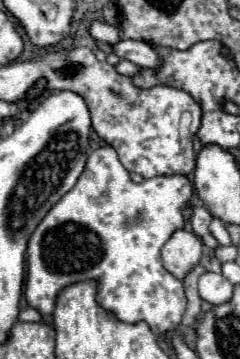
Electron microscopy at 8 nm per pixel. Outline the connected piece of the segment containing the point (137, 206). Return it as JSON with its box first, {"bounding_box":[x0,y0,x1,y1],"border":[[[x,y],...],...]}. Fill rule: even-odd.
{"bounding_box":[24,145,194,335],"border":[[[110,145],[92,151],[76,185],[48,211],[28,241],[28,279],[24,291],[28,305],[42,315],[50,315],[62,287],[76,281],[98,279],[96,299],[106,311],[116,313],[118,319],[126,323],[146,321],[156,335],[176,329],[186,309],[186,297],[182,281],[164,269],[160,249],[176,229],[184,227],[182,211],[184,205],[192,201],[192,195],[194,187],[188,177],[152,177],[134,183]]]}

